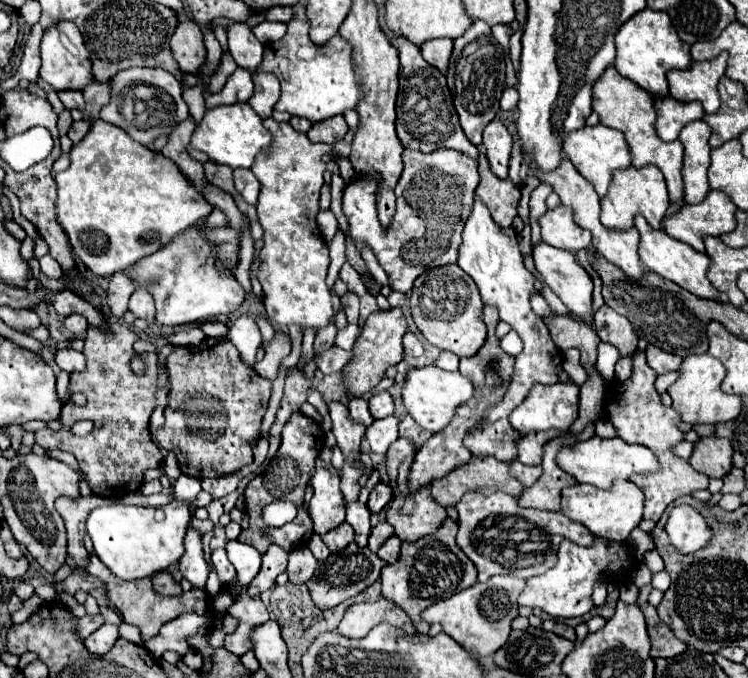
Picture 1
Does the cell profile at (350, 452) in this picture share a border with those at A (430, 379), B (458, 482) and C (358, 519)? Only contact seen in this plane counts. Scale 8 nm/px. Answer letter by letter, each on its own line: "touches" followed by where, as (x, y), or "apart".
A: apart
B: apart
C: apart

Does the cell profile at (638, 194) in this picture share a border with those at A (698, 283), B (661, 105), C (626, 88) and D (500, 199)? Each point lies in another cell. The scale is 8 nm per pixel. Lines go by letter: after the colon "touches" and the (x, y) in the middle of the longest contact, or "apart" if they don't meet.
A: touches (646, 221)
B: apart
C: touches (660, 172)
D: apart

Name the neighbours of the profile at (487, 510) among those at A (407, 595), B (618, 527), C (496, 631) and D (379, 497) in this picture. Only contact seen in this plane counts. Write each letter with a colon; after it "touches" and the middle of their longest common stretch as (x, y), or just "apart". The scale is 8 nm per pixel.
A: touches (464, 553)
B: touches (578, 522)
C: touches (502, 574)
D: apart

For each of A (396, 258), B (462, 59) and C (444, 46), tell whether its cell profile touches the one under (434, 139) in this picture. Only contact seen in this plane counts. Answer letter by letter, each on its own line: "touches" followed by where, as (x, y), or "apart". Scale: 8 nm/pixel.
A: touches (436, 150)
B: touches (456, 110)
C: touches (428, 62)

